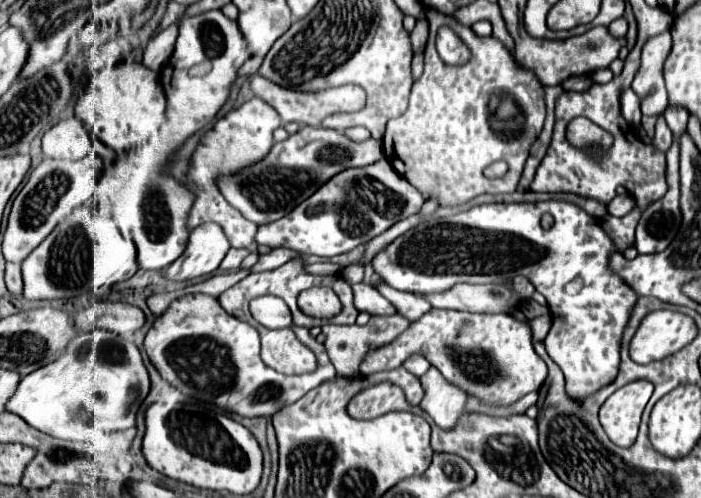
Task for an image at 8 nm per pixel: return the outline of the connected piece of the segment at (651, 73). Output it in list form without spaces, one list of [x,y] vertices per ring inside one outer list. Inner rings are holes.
[[[666,31],[651,37],[641,49],[641,65],[633,79],[633,91],[641,99],[643,115],[659,115],[659,111],[663,111],[663,103],[667,103],[661,67],[671,47],[672,36],[670,31]]]

